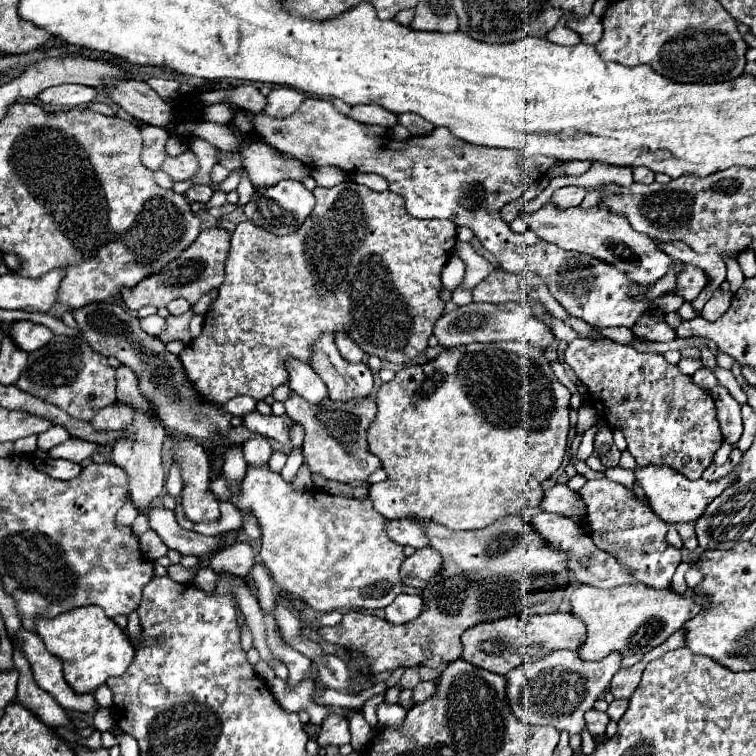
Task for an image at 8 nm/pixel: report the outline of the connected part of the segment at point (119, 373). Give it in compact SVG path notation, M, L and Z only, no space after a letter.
M116 367L116 385L118 385L118 401L124 401L126 405L132 405L136 409L148 409L148 401L140 395L136 375L126 367Z

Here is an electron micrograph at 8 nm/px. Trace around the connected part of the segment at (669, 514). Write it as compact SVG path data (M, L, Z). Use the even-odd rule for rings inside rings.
M668 465L636 467L634 475L636 475L636 483L642 487L650 507L666 523L694 523L696 517L700 517L700 511L704 511L704 507L708 505L708 501L718 497L722 493L722 489L726 489L734 481L732 475L726 475L718 481L704 481L704 479L690 481L682 473L678 473L676 469L672 469Z

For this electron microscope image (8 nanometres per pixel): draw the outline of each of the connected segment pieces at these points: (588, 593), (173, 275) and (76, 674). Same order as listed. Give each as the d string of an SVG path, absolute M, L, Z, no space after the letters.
M644 583L618 585L612 589L598 589L592 585L582 585L570 597L572 613L586 623L586 643L578 649L578 657L588 661L600 661L612 651L624 655L648 653L660 643L664 643L674 631L684 627L684 621L690 621L702 611L700 601L692 595L680 595L670 587L654 589Z
M222 227L204 229L198 235L198 239L176 261L172 261L172 265L166 265L158 275L148 277L148 281L142 281L136 289L132 289L130 293L124 293L122 301L128 309L136 309L136 311L146 305L160 309L178 297L184 297L190 305L194 305L202 295L222 285L228 251L230 251L230 233L226 229Z
M96 605L74 609L72 613L36 621L36 633L42 637L46 649L56 655L64 665L64 679L76 693L88 693L106 683L110 677L122 675L134 659L134 645L124 629L120 629Z

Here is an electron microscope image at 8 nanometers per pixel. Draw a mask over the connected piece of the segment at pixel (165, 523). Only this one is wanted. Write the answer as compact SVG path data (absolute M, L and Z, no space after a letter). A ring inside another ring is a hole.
M148 507L144 511L144 515L148 517L150 527L164 539L164 543L182 555L200 557L200 555L212 551L220 541L218 537L204 537L204 535L198 535L194 531L182 529L176 523L174 513L166 507Z

